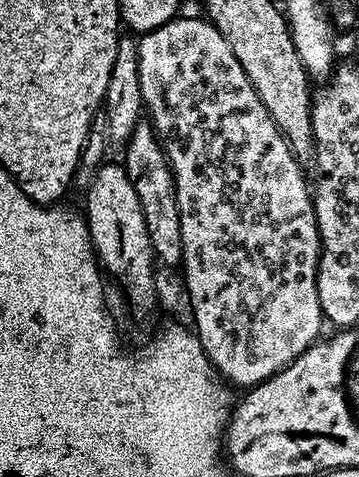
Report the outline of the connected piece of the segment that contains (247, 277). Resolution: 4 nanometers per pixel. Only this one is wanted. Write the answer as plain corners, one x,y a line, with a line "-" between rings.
177,16
172,21
162,24
162,28
143,35
136,47
138,76
142,84
144,110
164,149
175,182
177,206
181,218
182,269
184,268
182,286
186,291
186,298
188,294
189,304
192,305
192,318
196,321
194,333
199,338
208,361
212,363
221,379
227,380
233,387
251,388
259,386
267,378
274,377
279,370
285,370
294,359
302,356
321,337
320,325
325,325
326,319
318,300
320,233
316,223
314,198
310,193
310,182
304,179
304,174
300,171
303,170
301,163
296,161
288,142
274,124
270,112
266,110
266,104
258,100
258,92
254,92
246,72
242,72
242,64
238,64
234,52
230,52
230,44
226,44
222,32
218,32
218,28
211,22
203,17
200,18

